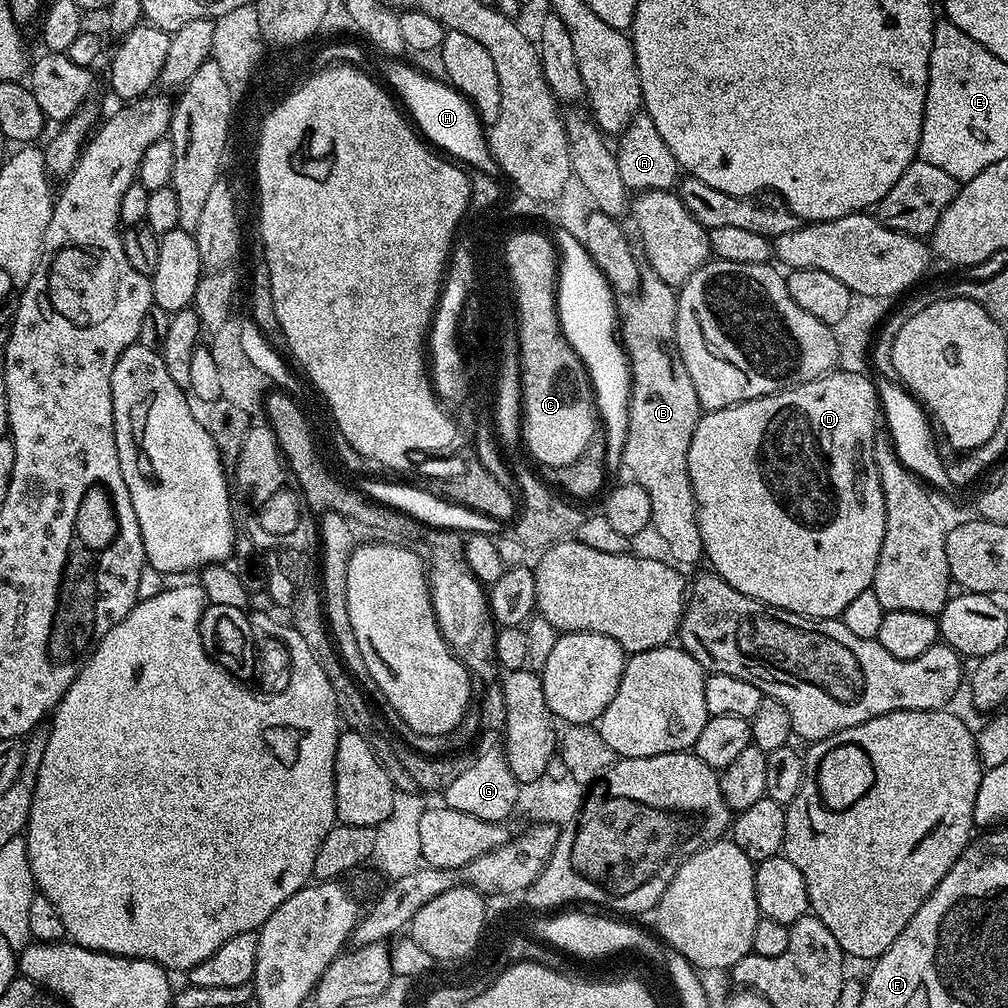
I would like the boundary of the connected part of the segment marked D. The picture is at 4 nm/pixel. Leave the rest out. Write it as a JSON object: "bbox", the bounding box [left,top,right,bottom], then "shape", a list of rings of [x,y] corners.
{"bbox":[688,370,886,620],"shape":[[[833,370],[805,384],[795,384],[784,392],[759,396],[717,412],[704,412],[696,423],[694,438],[690,438],[688,473],[696,499],[698,530],[702,534],[707,563],[712,563],[709,564],[711,571],[721,576],[734,590],[738,590],[738,594],[746,594],[763,604],[799,616],[809,616],[811,620],[834,620],[844,613],[852,599],[871,589],[886,530],[886,506],[884,491],[878,482],[878,466],[874,466],[874,438],[878,431],[877,385],[867,378],[864,374]]]}

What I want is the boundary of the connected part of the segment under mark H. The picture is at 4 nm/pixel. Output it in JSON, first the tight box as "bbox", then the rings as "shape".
{"bbox":[380,57,501,177],"shape":[[[383,57],[381,61],[380,70],[386,76],[384,80],[387,87],[396,90],[395,95],[402,104],[404,102],[403,107],[411,121],[431,145],[467,167],[477,168],[495,177],[501,173],[497,160],[489,149],[484,125],[473,110],[472,104],[460,92],[445,81],[440,82],[422,74],[404,63],[406,61],[403,59]]]}

